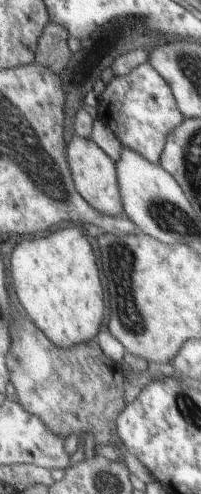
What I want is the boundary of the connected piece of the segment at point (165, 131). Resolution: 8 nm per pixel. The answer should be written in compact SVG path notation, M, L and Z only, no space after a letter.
M148 63L138 65L126 74L113 75L98 100L97 121L106 124L115 134L121 148L135 150L154 164L163 155L167 137L185 120L167 79Z

